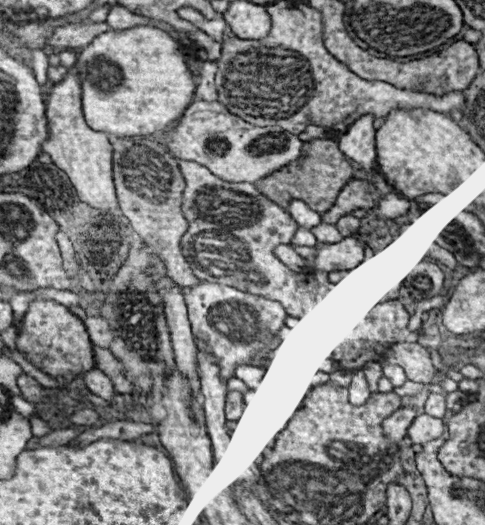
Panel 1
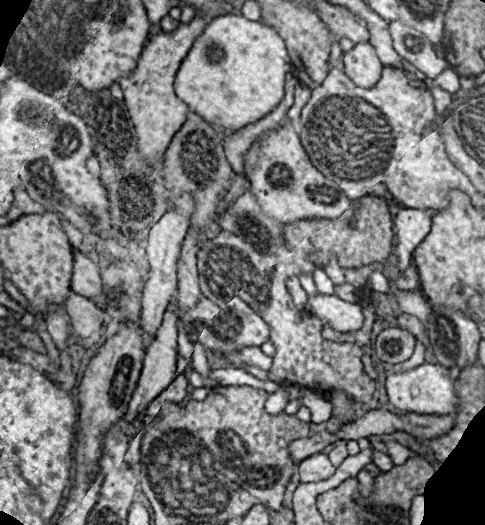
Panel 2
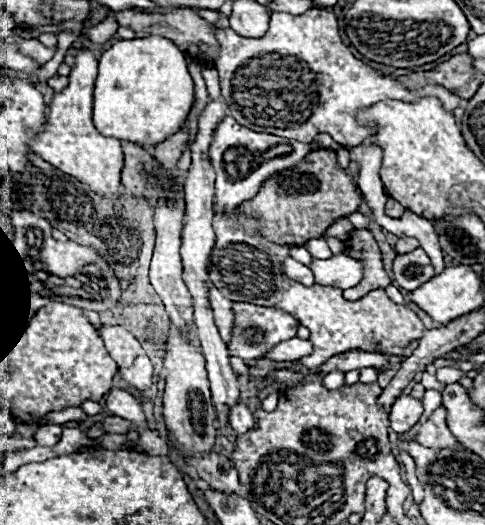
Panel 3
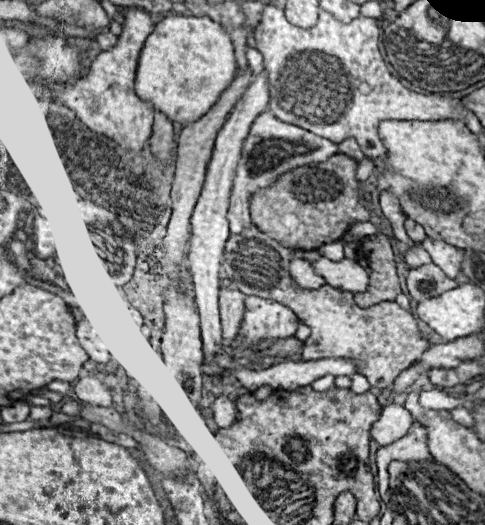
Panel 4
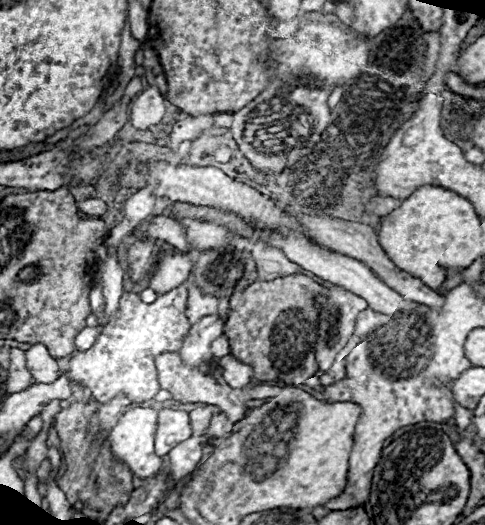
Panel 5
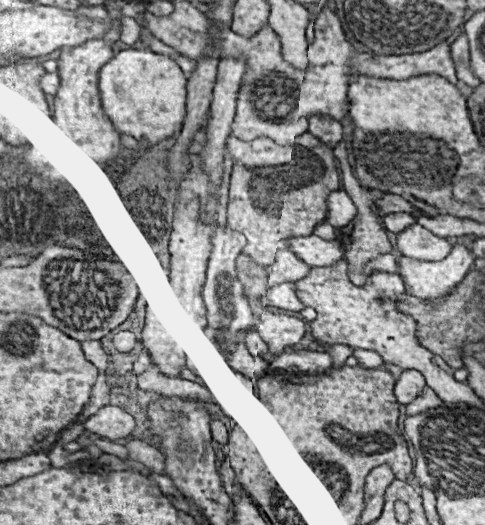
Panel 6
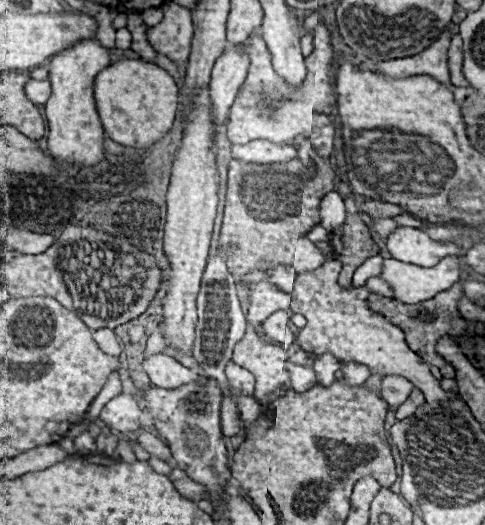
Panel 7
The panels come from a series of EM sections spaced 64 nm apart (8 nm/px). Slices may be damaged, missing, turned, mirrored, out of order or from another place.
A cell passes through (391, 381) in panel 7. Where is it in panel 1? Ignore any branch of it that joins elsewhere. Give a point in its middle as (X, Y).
(424, 429)

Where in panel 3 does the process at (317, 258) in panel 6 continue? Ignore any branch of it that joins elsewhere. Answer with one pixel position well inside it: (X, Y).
(341, 271)

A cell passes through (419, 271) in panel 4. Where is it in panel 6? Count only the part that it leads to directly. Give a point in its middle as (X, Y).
(416, 243)

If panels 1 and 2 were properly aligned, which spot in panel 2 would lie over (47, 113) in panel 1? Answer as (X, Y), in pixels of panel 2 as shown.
(144, 57)

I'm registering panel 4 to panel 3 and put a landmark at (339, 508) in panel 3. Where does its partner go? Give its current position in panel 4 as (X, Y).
(309, 515)

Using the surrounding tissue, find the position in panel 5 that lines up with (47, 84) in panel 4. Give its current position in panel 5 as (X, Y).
(442, 93)

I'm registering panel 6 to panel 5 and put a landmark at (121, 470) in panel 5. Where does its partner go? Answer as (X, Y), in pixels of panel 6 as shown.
(477, 278)

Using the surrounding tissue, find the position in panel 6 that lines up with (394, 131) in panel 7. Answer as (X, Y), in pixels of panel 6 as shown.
(400, 127)

